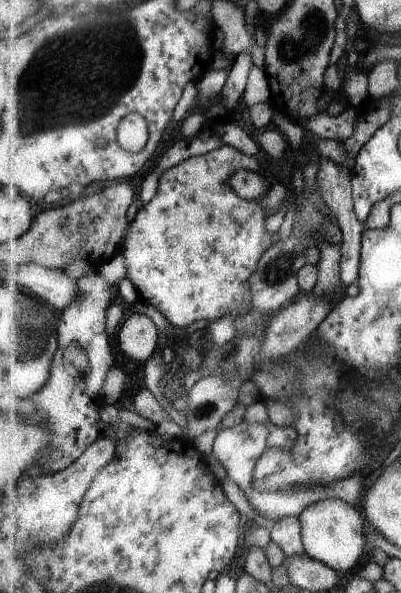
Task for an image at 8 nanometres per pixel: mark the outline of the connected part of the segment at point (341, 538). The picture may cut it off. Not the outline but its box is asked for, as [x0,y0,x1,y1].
[302,498,367,572]

